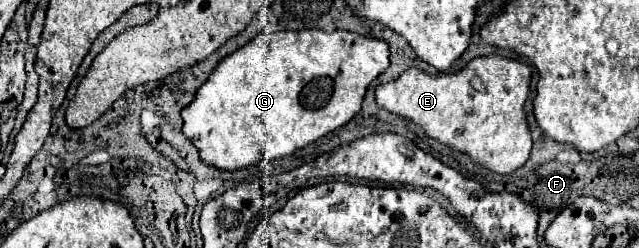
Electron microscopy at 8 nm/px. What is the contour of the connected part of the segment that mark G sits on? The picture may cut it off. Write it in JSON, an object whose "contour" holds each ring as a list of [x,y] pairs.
{"contour":[[[317,29],[259,33],[253,41],[225,57],[199,87],[195,99],[181,109],[183,135],[197,147],[203,163],[223,171],[237,171],[263,159],[281,159],[347,125],[359,113],[369,83],[387,67],[387,43],[359,33],[325,33]]]}

